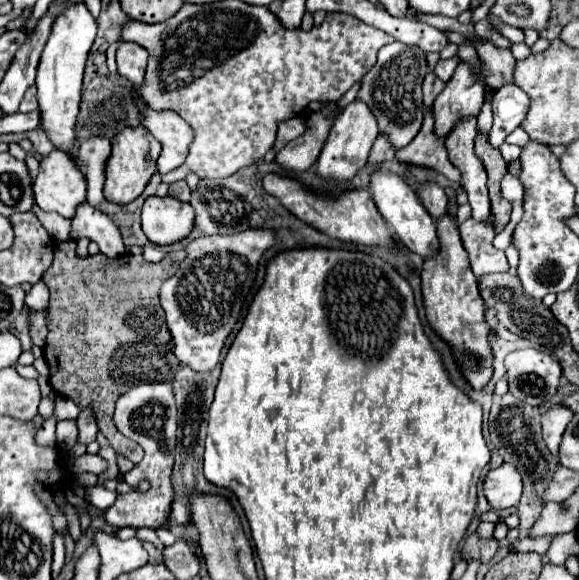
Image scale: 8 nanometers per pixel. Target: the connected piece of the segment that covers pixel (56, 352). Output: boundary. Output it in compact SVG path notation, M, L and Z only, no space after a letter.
M77 241L57 243L55 259L41 277L41 281L49 287L49 313L47 313L47 343L45 343L45 359L49 363L51 375L49 381L55 391L63 397L73 399L81 409L91 405L97 417L99 431L109 439L115 451L127 457L133 463L142 460L142 451L130 448L135 444L125 439L113 425L113 407L117 397L121 397L129 387L137 383L153 383L153 381L173 381L175 373L183 367L173 355L173 339L165 323L165 311L159 305L159 289L165 279L175 275L177 267L185 259L185 249L177 253L167 253L159 263L147 263L141 255L125 253L117 259L107 259L101 253L93 257L77 255Z

